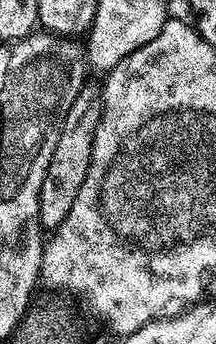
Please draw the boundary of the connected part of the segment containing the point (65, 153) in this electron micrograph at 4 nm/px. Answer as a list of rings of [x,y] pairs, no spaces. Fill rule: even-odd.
[[[85,86],[74,99],[73,106],[70,107],[69,114],[66,115],[63,123],[61,138],[57,140],[56,149],[53,150],[49,170],[42,182],[37,222],[42,229],[49,232],[55,231],[65,220],[74,199],[77,198],[77,190],[81,188],[81,183],[85,182],[85,175],[88,174],[92,156],[92,140],[99,124],[101,110],[100,97],[90,88]]]

